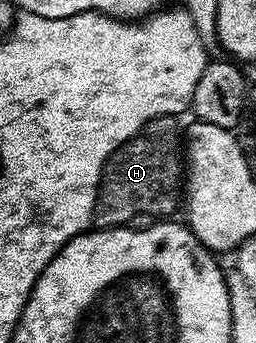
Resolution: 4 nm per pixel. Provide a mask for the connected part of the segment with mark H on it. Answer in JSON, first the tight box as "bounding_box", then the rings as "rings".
{"bounding_box":[93,116,183,228],"rings":[[[173,116],[153,118],[133,138],[129,138],[105,164],[101,172],[101,183],[97,186],[97,199],[93,209],[93,226],[97,228],[121,228],[132,223],[135,216],[149,215],[150,219],[161,220],[173,216],[177,201],[183,198],[183,130],[177,127],[178,119]]]}

